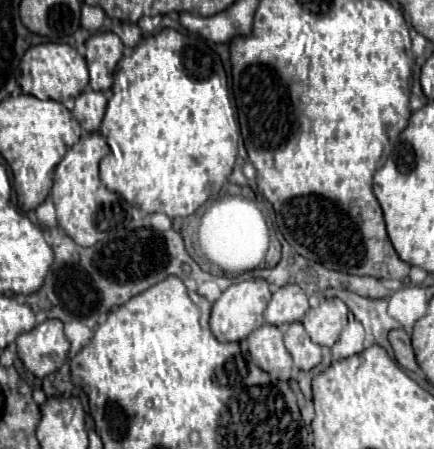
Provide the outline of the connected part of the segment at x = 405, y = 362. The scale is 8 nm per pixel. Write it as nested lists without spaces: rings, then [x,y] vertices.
[[[398,328],[398,330],[390,330],[388,332],[388,340],[392,344],[396,362],[404,370],[416,370],[418,364],[416,364],[416,358],[414,358],[414,350],[412,350],[412,344],[410,344],[410,336],[402,328]]]

